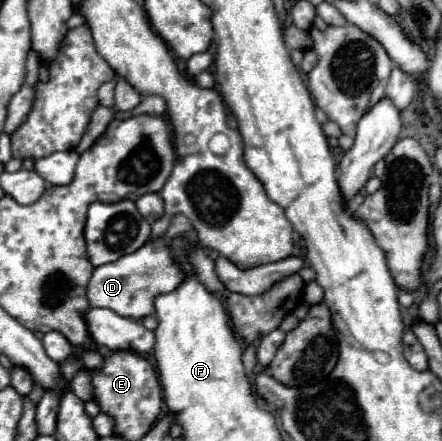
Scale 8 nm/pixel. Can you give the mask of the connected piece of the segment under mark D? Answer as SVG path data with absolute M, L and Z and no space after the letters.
M163 240L147 242L133 254L125 254L115 262L97 266L87 286L87 300L95 308L109 308L119 316L141 320L155 312L155 306L153 306L155 296L175 290L181 280L183 280L183 272L171 260L167 242Z

